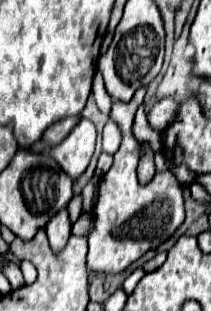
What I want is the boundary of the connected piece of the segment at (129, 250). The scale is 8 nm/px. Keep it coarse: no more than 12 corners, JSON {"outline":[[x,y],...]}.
{"outline":[[115,101],[123,143],[99,185],[87,269],[121,273],[185,221],[171,171],[137,181],[133,119]]}

